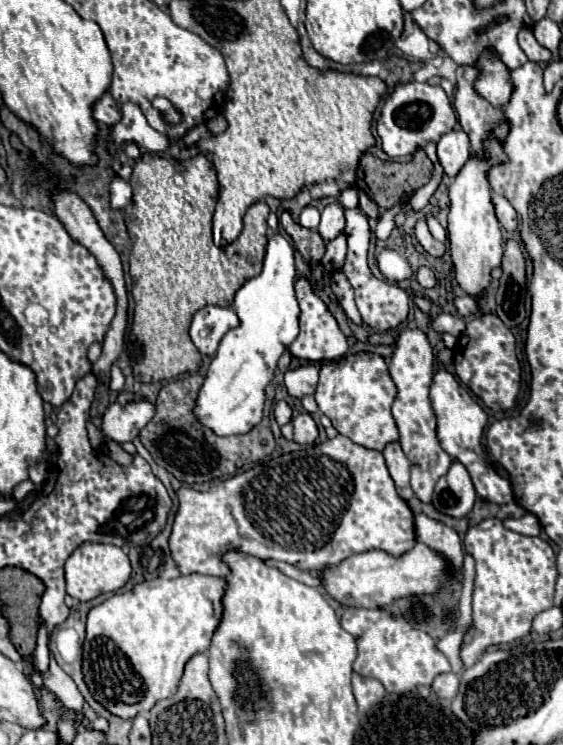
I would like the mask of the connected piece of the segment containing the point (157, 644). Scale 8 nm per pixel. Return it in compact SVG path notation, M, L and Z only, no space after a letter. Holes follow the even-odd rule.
M188 575L176 579L152 579L134 585L128 593L116 593L104 603L90 609L86 619L86 639L82 649L82 673L92 697L104 705L112 715L128 721L134 719L142 709L150 711L156 701L168 699L176 693L186 661L202 651L208 651L210 639L220 623L220 597L224 595L224 579L208 575ZM118 649L128 657L138 677L124 677L124 659L118 659Z

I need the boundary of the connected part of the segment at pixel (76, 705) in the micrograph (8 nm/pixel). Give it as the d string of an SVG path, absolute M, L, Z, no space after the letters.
M50 657L50 671L44 677L44 685L72 711L82 711L84 699L80 695L80 691L76 689L74 681L58 667L58 663Z

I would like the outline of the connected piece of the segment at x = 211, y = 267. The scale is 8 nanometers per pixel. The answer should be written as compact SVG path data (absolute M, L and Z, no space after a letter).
M144 153L132 169L130 185L134 189L134 197L132 203L124 209L124 221L132 241L132 297L134 303L138 303L134 307L132 335L142 345L142 359L134 363L134 375L142 383L156 383L162 379L172 379L186 371L196 371L200 367L202 355L188 337L190 319L198 309L206 305L230 307L234 301L234 293L244 285L244 281L260 273L268 243L266 219L270 209L266 203L254 203L244 217L244 231L240 233L240 237L230 245L218 247L212 238L212 213L218 201L218 179L214 165L204 155L196 155L184 163L178 163L174 159Z

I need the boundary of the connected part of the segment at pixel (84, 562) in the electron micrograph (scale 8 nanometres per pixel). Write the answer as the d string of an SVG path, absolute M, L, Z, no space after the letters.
M82 543L66 561L66 593L76 601L90 601L100 593L118 591L130 577L128 555L116 545Z

